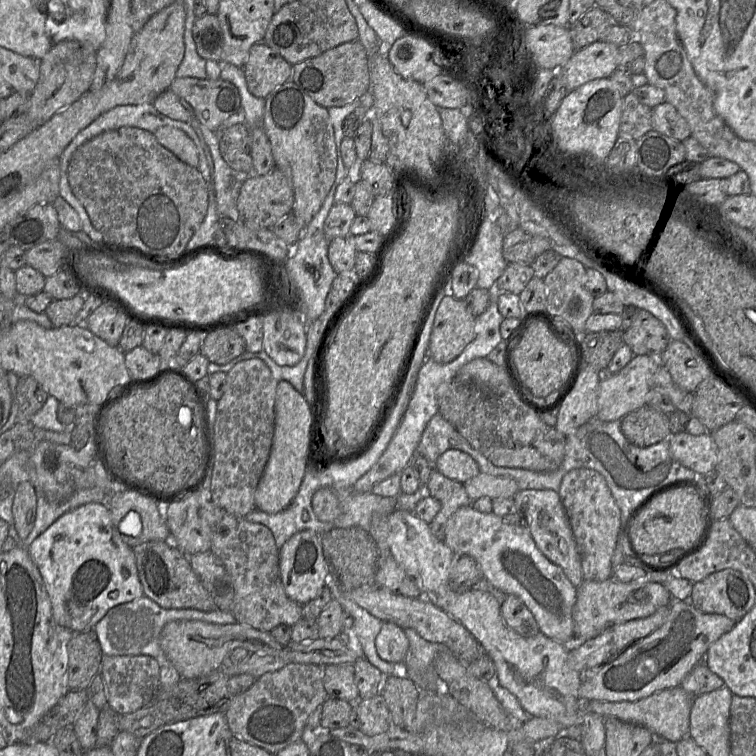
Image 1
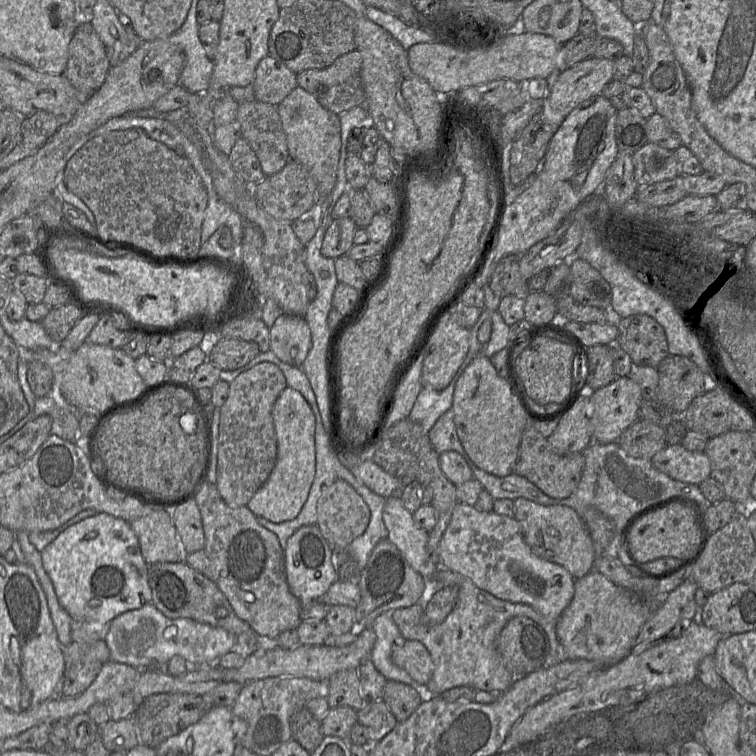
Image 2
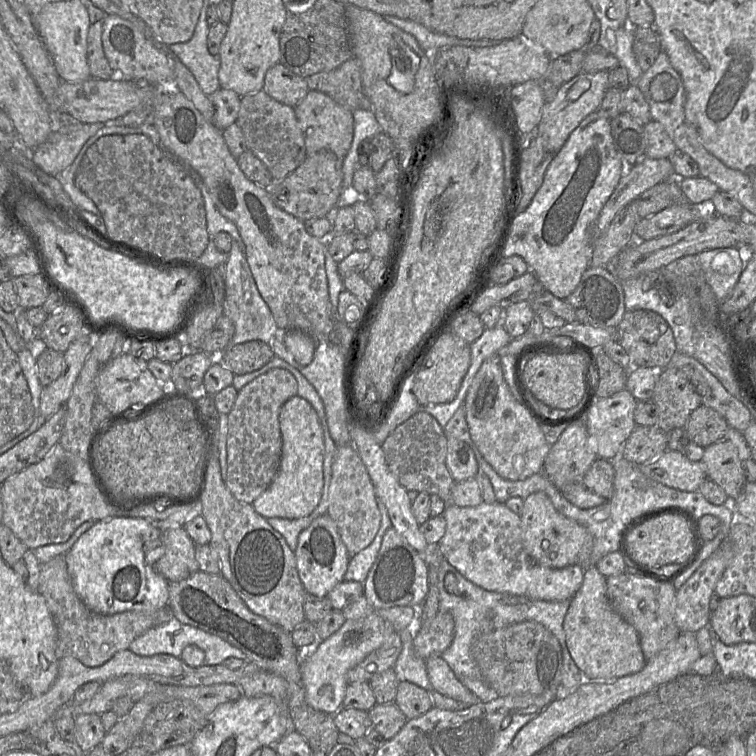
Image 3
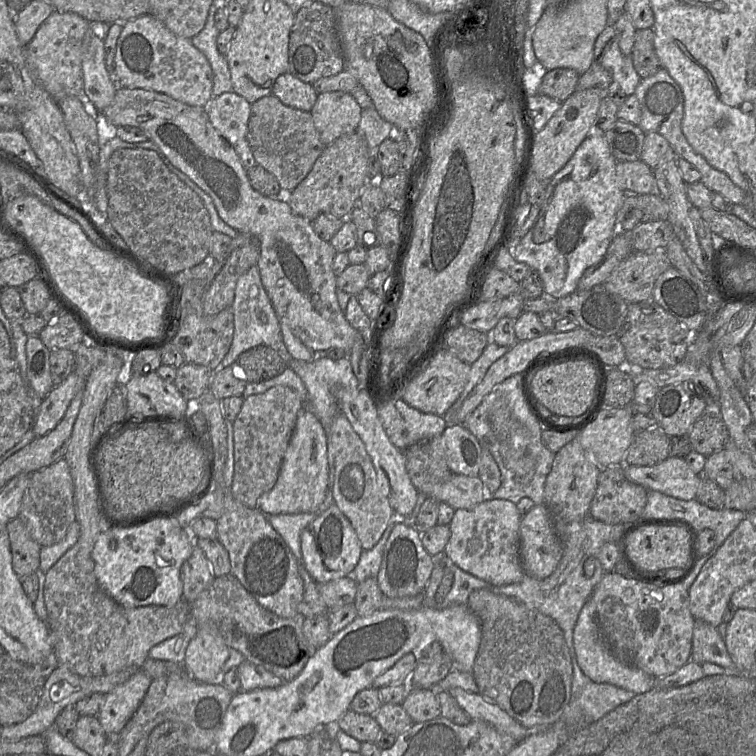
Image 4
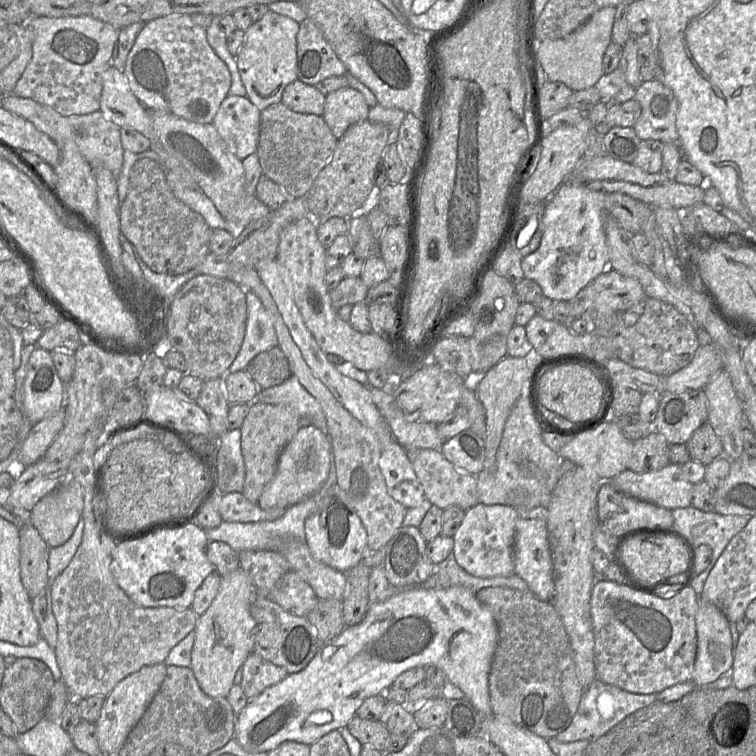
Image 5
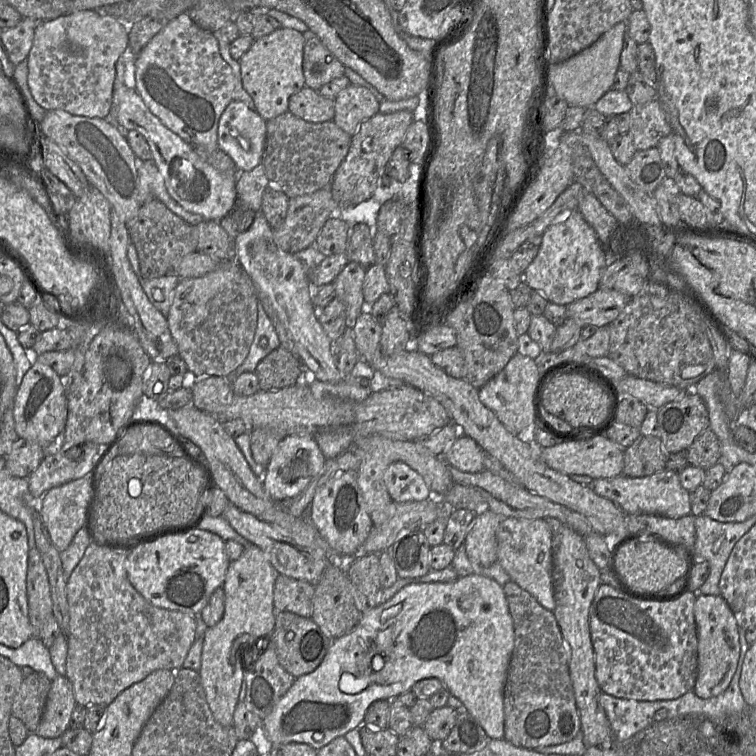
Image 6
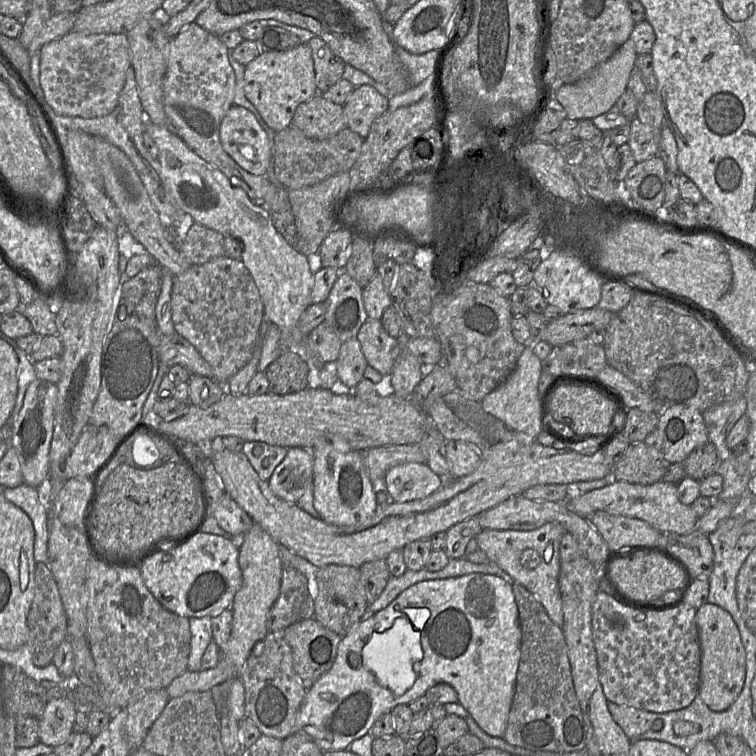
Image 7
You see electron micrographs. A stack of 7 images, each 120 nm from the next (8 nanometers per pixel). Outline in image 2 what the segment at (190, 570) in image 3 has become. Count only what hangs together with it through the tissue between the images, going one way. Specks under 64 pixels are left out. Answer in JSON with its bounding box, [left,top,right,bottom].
[128,509,188,564]

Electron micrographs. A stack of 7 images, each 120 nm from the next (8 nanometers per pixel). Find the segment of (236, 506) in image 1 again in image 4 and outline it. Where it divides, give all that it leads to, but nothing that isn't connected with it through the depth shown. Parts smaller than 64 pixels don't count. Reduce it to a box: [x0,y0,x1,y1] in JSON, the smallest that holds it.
[230,386,303,508]

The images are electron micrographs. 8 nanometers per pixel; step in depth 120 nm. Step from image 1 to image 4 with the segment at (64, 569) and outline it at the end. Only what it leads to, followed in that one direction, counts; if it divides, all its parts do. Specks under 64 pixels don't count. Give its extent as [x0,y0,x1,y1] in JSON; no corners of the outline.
[92,518,197,607]

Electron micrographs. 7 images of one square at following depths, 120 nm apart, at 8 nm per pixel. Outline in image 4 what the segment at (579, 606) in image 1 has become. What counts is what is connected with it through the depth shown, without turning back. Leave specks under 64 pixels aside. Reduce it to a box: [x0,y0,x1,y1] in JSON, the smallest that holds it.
[573,597,656,694]

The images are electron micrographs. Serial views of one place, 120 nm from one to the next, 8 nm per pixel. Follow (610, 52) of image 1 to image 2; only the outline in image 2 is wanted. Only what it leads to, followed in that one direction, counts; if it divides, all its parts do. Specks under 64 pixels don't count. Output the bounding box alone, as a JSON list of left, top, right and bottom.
[540,57,614,125]

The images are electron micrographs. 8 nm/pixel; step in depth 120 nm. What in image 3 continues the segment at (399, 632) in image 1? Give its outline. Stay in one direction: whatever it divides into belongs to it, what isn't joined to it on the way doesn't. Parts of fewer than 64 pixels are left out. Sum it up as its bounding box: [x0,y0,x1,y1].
[425,657,480,706]

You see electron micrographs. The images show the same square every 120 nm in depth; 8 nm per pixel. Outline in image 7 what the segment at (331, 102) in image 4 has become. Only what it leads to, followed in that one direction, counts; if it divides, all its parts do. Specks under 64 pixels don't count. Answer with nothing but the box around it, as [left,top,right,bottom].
[343,85,388,138]

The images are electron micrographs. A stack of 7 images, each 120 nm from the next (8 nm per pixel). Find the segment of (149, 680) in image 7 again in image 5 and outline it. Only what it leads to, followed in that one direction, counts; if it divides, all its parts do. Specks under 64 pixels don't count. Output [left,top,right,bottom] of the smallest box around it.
[50,419,199,704]

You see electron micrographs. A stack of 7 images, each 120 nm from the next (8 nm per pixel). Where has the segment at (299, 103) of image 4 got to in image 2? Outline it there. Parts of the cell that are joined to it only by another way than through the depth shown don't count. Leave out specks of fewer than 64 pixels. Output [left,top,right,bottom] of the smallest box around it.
[251,55,298,106]

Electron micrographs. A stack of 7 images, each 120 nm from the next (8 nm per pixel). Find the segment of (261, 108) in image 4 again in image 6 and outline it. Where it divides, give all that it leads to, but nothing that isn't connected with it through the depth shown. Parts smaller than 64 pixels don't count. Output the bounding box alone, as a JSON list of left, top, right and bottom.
[262,110,351,199]

